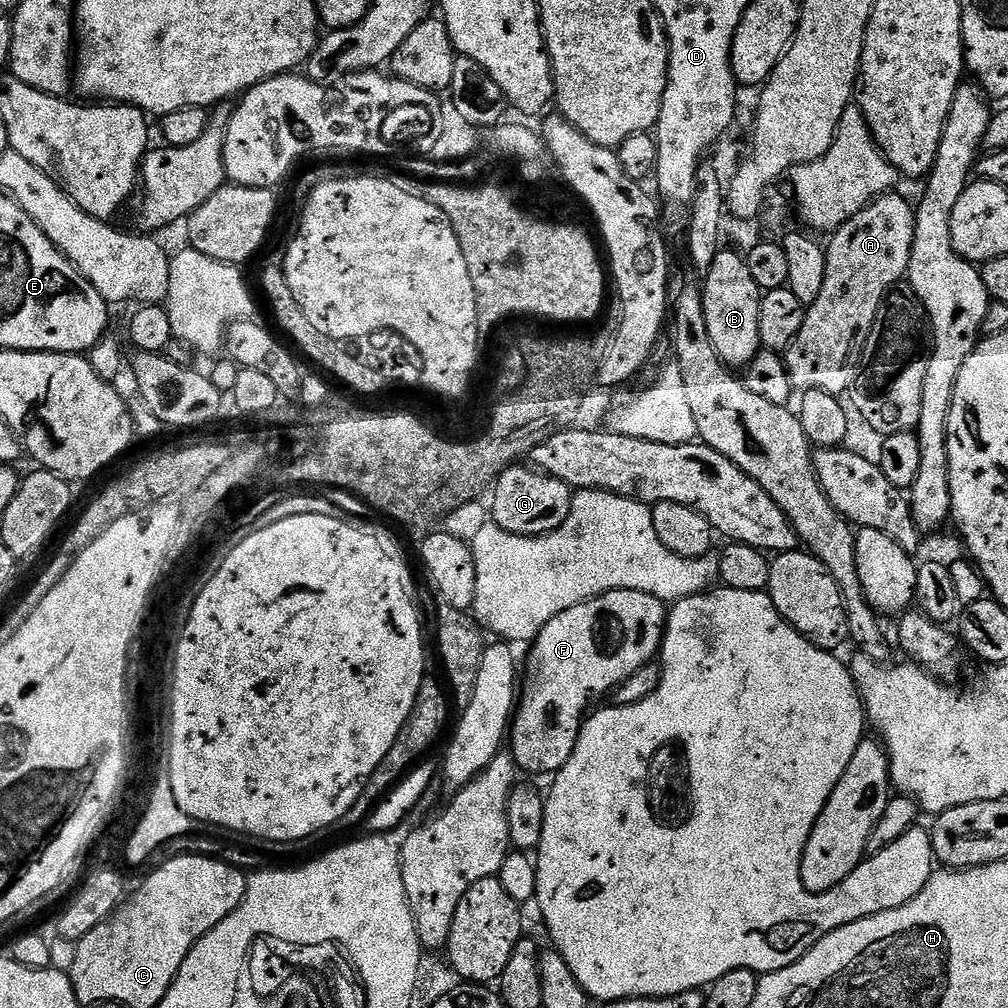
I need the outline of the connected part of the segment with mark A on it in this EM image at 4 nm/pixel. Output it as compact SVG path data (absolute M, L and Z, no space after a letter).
M896 195L879 196L877 200L858 210L854 218L850 218L831 233L832 241L826 244L826 278L822 294L818 294L814 303L807 305L802 330L783 357L793 389L801 393L824 391L838 398L855 385L860 355L864 352L864 344L874 326L874 318L882 306L884 297L899 285L896 284L899 280L903 281L907 277L910 266L916 229L916 210L911 203L908 205L906 197Z

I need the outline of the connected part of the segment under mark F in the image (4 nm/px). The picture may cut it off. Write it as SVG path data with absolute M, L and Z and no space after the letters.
M614 590L608 592L604 596L596 596L593 600L587 600L584 604L574 606L570 610L566 610L562 614L558 614L542 631L538 633L534 643L531 645L532 657L528 660L528 685L522 688L522 695L518 700L518 707L515 709L514 715L510 721L510 755L512 761L515 762L517 769L521 773L529 772L532 776L548 776L558 773L562 770L562 766L566 766L566 762L570 758L570 754L574 754L574 746L578 742L578 734L580 726L586 719L586 713L589 711L588 704L592 704L595 700L600 700L604 695L615 693L616 689L627 682L630 677L638 670L642 670L648 664L653 663L657 659L660 646L664 642L664 625L666 623L666 604L657 596L651 596L645 592L631 592L630 590Z

